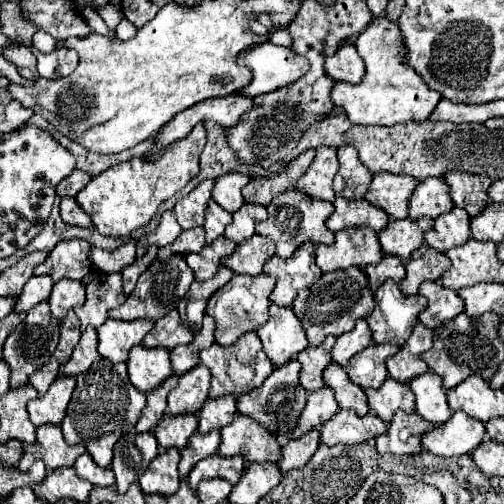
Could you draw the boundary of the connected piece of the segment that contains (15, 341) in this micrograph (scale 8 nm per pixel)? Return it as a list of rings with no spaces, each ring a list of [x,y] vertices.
[[[40,302],[28,312],[26,320],[20,326],[16,326],[16,330],[6,338],[4,360],[10,366],[10,388],[20,388],[20,386],[28,384],[28,376],[32,372],[36,372],[38,366],[44,366],[52,358],[56,344],[58,344],[58,338],[60,338],[58,324],[60,322],[52,316],[48,302]]]

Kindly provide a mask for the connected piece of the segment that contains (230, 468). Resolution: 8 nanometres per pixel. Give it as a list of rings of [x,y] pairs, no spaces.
[[[212,454],[212,456],[200,460],[192,468],[192,472],[188,474],[188,482],[192,488],[196,488],[198,482],[204,478],[226,478],[228,482],[236,484],[240,480],[240,470],[244,472],[244,458],[240,458],[240,456],[224,458],[220,454]]]

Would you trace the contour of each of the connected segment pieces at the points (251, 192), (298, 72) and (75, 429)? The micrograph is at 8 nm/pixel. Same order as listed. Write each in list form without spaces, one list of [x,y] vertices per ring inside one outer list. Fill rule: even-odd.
[[[306,150],[300,156],[296,156],[280,174],[270,174],[270,176],[256,176],[252,178],[244,188],[242,196],[250,204],[262,204],[268,206],[274,196],[290,188],[302,174],[308,170],[308,166],[314,160],[314,150]]]
[[[272,42],[244,50],[244,54],[240,54],[240,64],[248,66],[254,74],[250,86],[240,90],[240,94],[252,96],[288,86],[310,68],[310,62],[302,56],[296,56],[292,48],[276,46]]]
[[[100,358],[86,372],[76,376],[76,388],[60,428],[68,444],[84,442],[86,450],[96,460],[96,464],[108,466],[112,462],[114,444],[120,440],[122,434],[128,434],[136,426],[144,406],[146,394],[132,386],[126,374],[126,364],[114,364],[106,358]]]

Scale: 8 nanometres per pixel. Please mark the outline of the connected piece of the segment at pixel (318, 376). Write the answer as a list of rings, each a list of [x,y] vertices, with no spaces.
[[[328,336],[320,346],[308,346],[306,350],[302,350],[298,354],[298,360],[302,364],[302,372],[300,372],[300,384],[312,392],[312,390],[320,390],[324,386],[322,382],[322,372],[324,368],[332,362],[330,358],[330,350],[334,346],[336,338]]]

